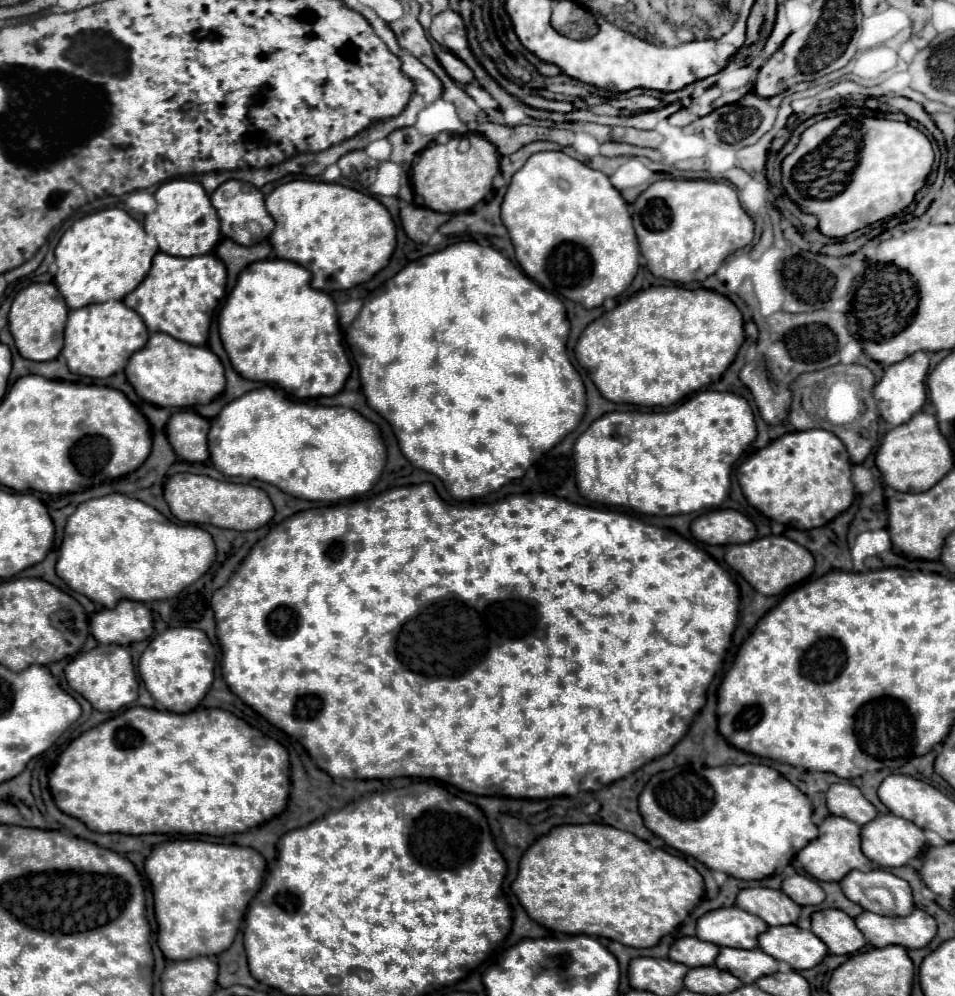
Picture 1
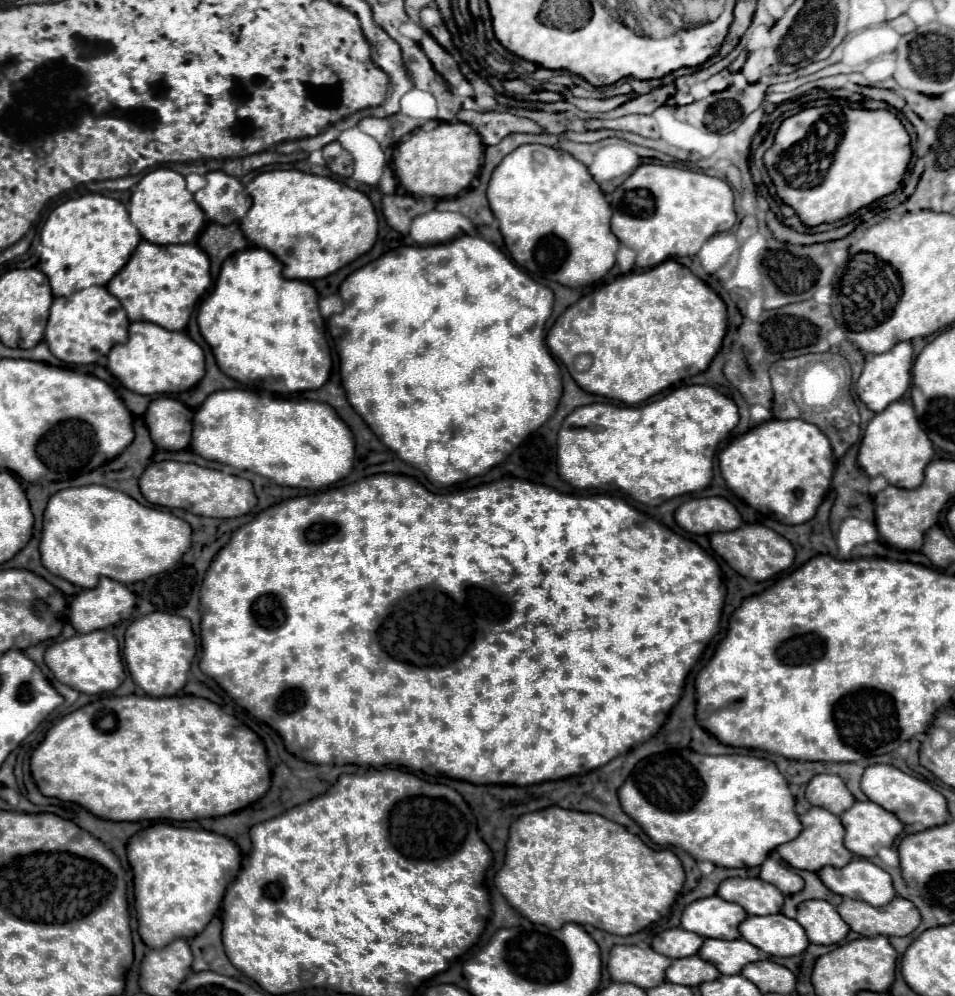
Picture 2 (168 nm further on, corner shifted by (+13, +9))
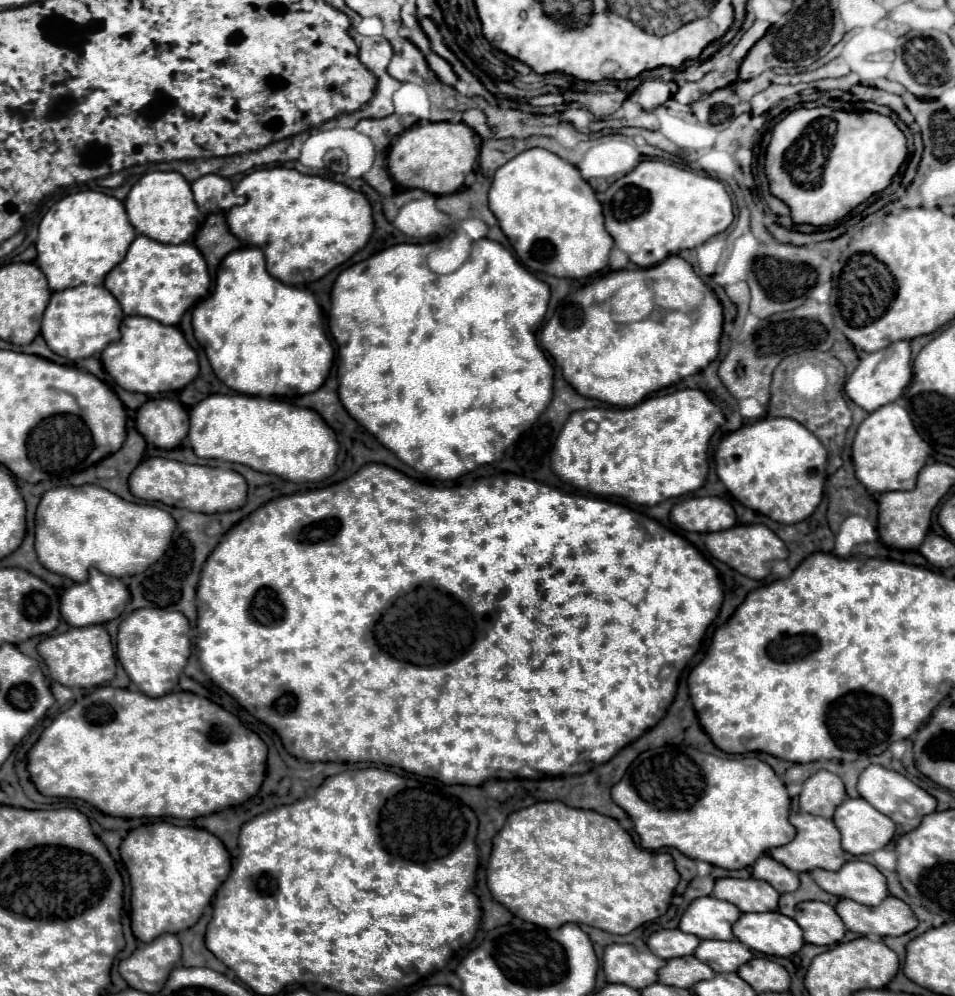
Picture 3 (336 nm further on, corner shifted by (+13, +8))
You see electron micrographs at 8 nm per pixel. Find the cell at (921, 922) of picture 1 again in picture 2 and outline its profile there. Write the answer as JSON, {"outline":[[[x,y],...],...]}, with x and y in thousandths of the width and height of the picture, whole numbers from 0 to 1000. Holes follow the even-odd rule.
{"outline":[[[942,900],[924,912],[884,902],[875,914],[882,918],[882,924],[903,940],[951,940],[963,928],[961,912]]]}

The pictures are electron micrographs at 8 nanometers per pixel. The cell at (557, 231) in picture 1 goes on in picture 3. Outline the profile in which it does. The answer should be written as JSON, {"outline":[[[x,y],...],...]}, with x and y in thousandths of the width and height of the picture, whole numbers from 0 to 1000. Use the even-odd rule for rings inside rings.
{"outline":[[[565,148],[540,156],[538,160],[534,160],[534,164],[526,166],[517,174],[511,200],[513,200],[513,212],[519,216],[524,230],[532,238],[547,266],[553,268],[555,272],[580,278],[609,280],[637,268],[643,240],[639,240],[632,228],[630,206],[624,200],[624,194],[616,186],[616,182],[609,180],[607,172],[599,164],[586,160],[584,156]]]}

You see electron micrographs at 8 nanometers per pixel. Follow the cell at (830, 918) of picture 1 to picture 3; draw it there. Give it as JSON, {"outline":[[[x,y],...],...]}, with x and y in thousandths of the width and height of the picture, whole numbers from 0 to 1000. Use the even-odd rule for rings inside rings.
{"outline":[[[842,905],[836,907],[834,927],[842,935],[842,945],[850,949],[873,949],[880,947],[886,931],[873,911],[861,905]]]}

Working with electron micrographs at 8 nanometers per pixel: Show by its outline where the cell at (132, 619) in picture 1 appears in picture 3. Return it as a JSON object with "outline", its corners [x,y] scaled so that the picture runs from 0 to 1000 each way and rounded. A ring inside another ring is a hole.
{"outline":[[[94,573],[94,579],[90,585],[80,585],[71,591],[67,591],[63,599],[63,615],[65,621],[73,630],[92,630],[92,628],[109,628],[117,621],[124,621],[136,601],[136,593],[132,587],[115,577],[107,577],[105,573]]]}

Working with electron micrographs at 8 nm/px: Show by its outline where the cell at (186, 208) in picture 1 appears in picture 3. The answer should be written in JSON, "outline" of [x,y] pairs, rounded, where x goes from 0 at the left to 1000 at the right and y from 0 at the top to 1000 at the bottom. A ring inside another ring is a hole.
{"outline":[[[161,172],[153,174],[134,194],[132,212],[136,218],[136,224],[140,226],[142,234],[153,236],[168,244],[195,244],[201,242],[209,226],[214,224],[214,216],[207,212],[207,206],[203,204],[203,196],[199,190],[199,184],[184,172]]]}

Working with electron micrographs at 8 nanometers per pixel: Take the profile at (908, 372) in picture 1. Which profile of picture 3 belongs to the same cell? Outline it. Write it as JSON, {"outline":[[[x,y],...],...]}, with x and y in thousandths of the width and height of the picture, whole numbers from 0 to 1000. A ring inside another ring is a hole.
{"outline":[[[940,342],[934,344],[932,348],[917,352],[917,354],[907,354],[901,360],[901,366],[896,368],[896,372],[890,377],[890,381],[886,383],[886,397],[901,407],[903,411],[907,411],[909,415],[917,413],[919,409],[938,403],[945,393],[951,389],[955,381],[955,356],[953,356],[953,344],[951,342]]]}

